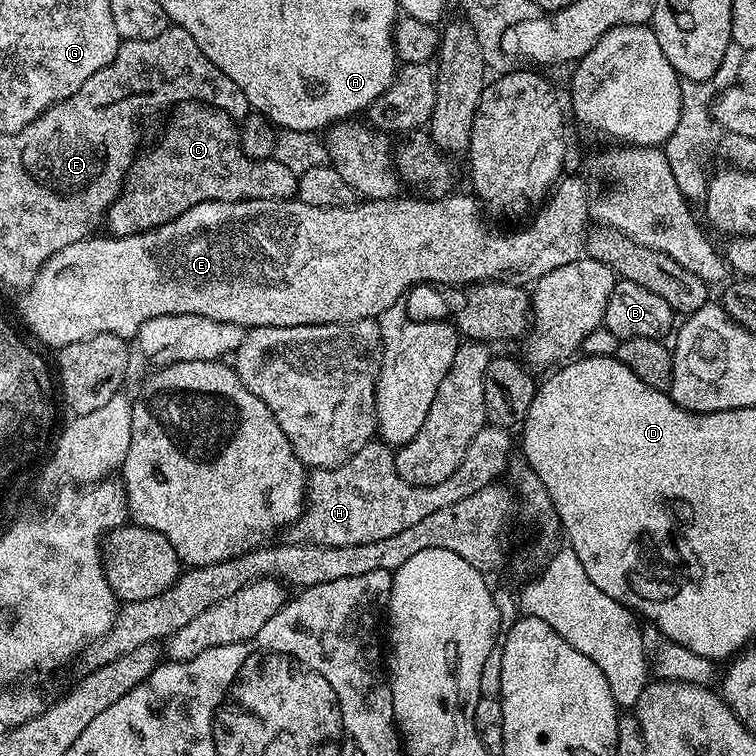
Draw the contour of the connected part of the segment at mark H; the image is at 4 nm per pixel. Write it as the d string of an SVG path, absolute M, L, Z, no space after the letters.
M486 426L478 430L458 470L454 470L454 474L450 474L446 482L425 488L407 484L401 478L396 469L396 453L389 445L373 442L362 446L362 450L354 454L354 458L337 468L317 468L309 475L304 512L291 525L291 539L322 546L358 546L362 542L379 542L382 538L390 538L390 534L399 534L401 530L406 530L406 526L414 526L417 522L422 522L422 518L434 514L434 510L442 510L442 506L454 506L454 502L462 502L462 498L470 498L470 494L482 490L487 484L499 481L500 475L506 472L510 464L508 455L512 452L512 435L506 428Z

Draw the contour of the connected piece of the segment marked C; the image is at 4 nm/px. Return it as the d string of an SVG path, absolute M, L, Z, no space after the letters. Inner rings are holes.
M189 102L179 105L171 116L164 137L128 169L120 197L109 206L106 228L111 235L161 228L207 200L291 200L296 196L298 176L276 159L252 159L244 153L237 121L222 110Z

